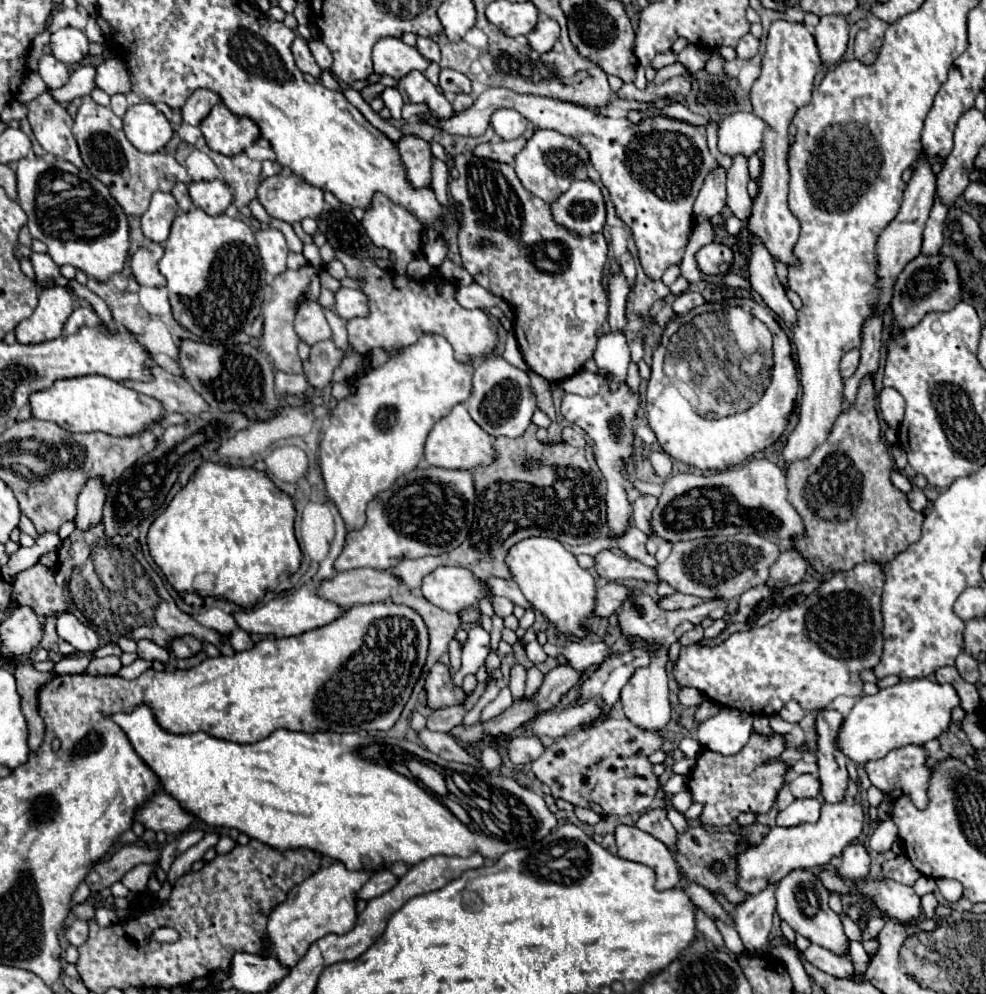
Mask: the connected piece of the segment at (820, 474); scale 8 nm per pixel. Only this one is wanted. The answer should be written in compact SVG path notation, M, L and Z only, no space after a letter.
M865 376L859 384L855 402L849 408L845 408L843 414L839 414L827 440L821 446L817 446L807 460L791 464L791 468L787 470L789 500L805 524L805 536L795 538L795 548L799 548L803 556L807 556L809 564L817 572L827 574L851 570L855 564L871 560L885 564L893 560L895 554L903 552L909 544L921 538L921 524L925 514L913 510L907 502L905 492L893 486L893 468L895 466L889 456L889 448L881 440L881 424L875 410L873 376Z

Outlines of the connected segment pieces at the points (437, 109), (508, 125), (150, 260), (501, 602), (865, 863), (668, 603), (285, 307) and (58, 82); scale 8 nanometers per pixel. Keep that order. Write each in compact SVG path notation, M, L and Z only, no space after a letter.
M411 70L403 78L399 78L397 80L397 90L401 92L403 102L427 104L429 112L435 118L439 118L439 116L451 116L451 112L453 112L449 100L419 70Z
M499 108L491 116L491 126L495 128L495 132L497 132L499 138L513 140L513 138L519 138L529 128L529 122L527 122L527 118L523 118L515 110Z
M147 242L131 256L133 276L141 286L165 286L167 280L159 272L157 262L163 256L163 248L157 242Z
M493 596L493 598L491 598L491 602L493 602L493 608L495 608L495 614L497 614L497 616L505 618L505 616L513 614L513 606L515 606L515 604L513 604L509 598Z
M849 844L843 850L843 864L837 868L843 880L863 880L869 874L869 854L861 844Z
M676 592L671 596L659 599L658 605L664 610L672 611L676 609L690 609L695 607L695 604L701 604L701 602L705 602L705 600L697 598L697 596Z
M303 266L299 270L287 270L287 272L279 274L271 284L271 290L273 290L271 298L263 304L263 320L265 320L263 338L261 338L263 348L271 356L273 366L277 370L283 370L283 372L289 372L289 374L301 374L303 372L301 370L301 360L297 356L299 338L293 332L293 318L295 318L295 302L307 290L307 284L309 284L309 280L315 272L317 270L313 266Z
M45 54L39 60L39 76L47 84L47 88L59 88L67 82L69 68L67 68L67 64L59 62L55 56Z

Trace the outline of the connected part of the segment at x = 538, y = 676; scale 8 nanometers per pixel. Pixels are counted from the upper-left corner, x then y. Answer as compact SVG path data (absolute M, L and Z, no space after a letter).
M533 666L527 670L527 688L525 688L525 696L531 696L537 692L539 684L543 682L543 674Z

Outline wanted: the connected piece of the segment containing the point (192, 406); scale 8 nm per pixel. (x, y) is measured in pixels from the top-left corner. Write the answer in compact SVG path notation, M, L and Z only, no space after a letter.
M147 362L145 364L151 372L149 382L135 382L125 380L123 384L135 392L147 394L163 404L165 412L179 412L179 414L199 414L207 410L205 400L179 376L169 374L161 366Z

